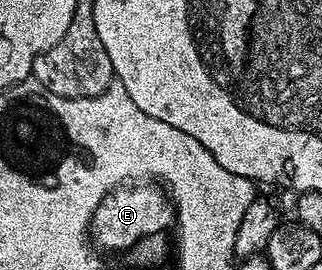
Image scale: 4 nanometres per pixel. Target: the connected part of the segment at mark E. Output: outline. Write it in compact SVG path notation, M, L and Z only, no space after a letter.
M135 182L130 186L117 187L108 196L101 198L97 210L93 210L89 236L96 249L112 248L115 252L122 248L123 251L130 250L139 240L166 233L166 228L170 224L172 227L176 220L177 209L158 183Z

